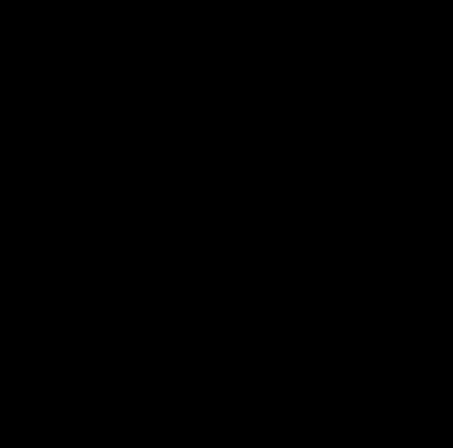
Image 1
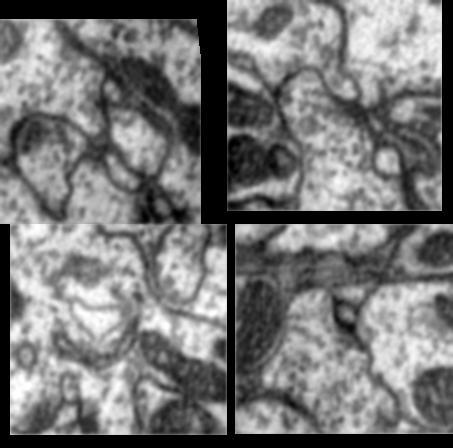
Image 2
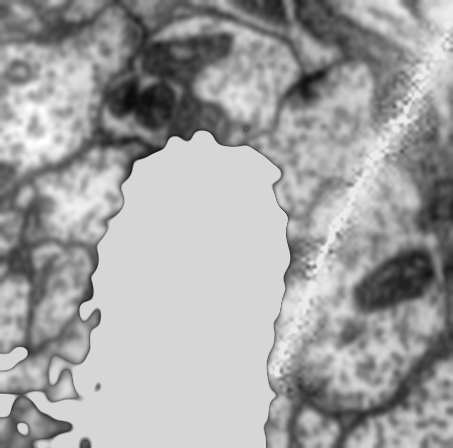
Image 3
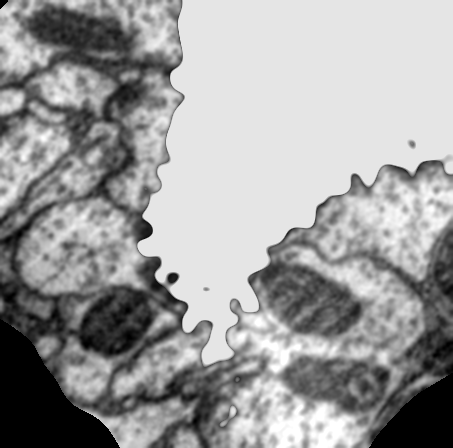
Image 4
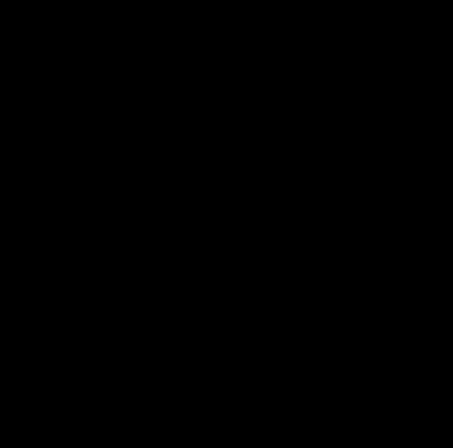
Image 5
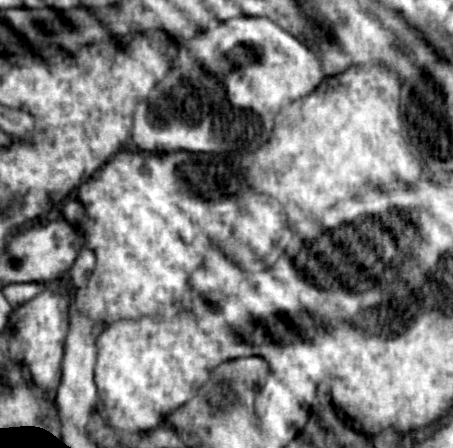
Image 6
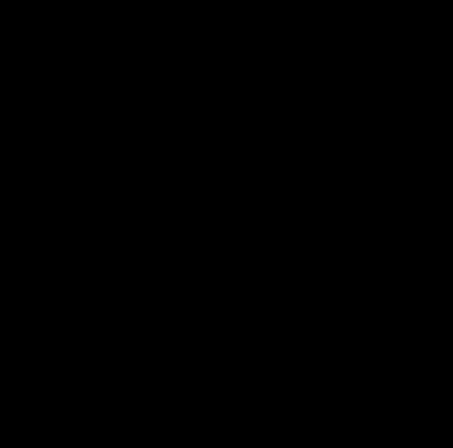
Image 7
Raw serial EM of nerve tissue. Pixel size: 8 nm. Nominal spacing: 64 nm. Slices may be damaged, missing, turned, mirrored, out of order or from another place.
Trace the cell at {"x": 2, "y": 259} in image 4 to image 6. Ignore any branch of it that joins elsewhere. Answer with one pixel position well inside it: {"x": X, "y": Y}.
{"x": 101, "y": 430}

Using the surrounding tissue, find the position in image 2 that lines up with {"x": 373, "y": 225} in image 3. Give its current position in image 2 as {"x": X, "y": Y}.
{"x": 29, "y": 242}

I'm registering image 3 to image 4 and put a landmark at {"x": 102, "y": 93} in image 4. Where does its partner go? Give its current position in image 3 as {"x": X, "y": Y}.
{"x": 18, "y": 227}

